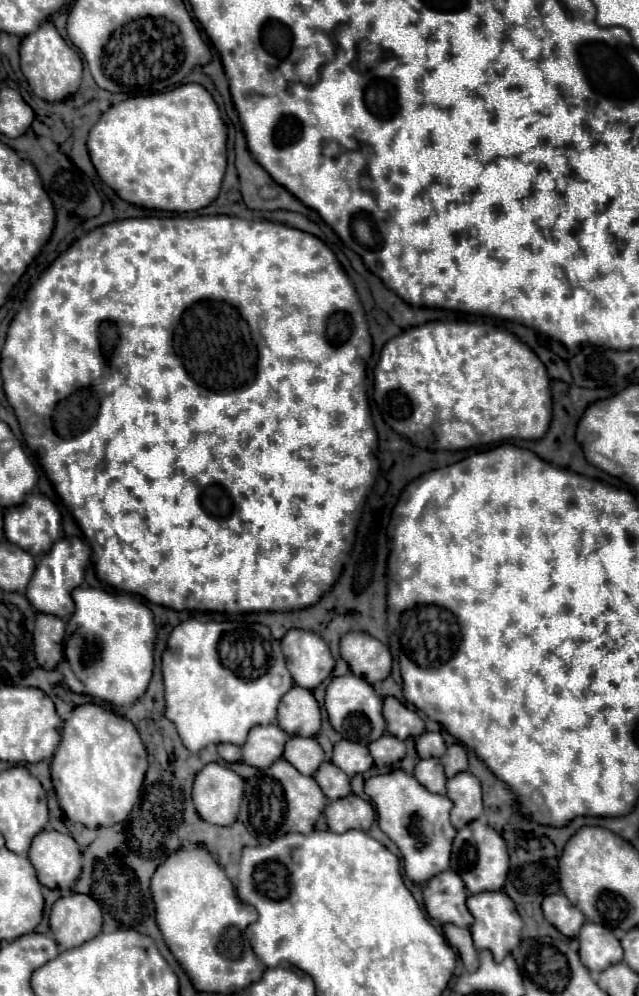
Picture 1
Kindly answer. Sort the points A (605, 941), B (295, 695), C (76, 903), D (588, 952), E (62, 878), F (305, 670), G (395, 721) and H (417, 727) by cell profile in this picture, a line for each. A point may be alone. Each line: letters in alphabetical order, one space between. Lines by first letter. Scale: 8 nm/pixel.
A D
B
C
E
F
G H

